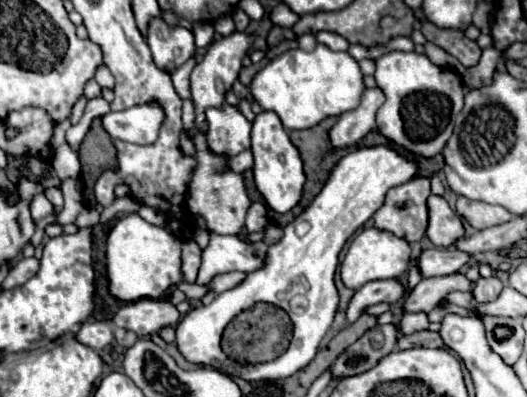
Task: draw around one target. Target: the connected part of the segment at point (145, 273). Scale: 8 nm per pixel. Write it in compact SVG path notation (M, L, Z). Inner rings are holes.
M130 213L120 217L108 231L108 239L106 239L106 275L108 275L108 289L110 293L124 301L138 301L138 299L160 299L168 287L176 285L182 281L182 273L180 273L180 241L170 235L164 227L152 225L148 221L144 221L138 213Z

